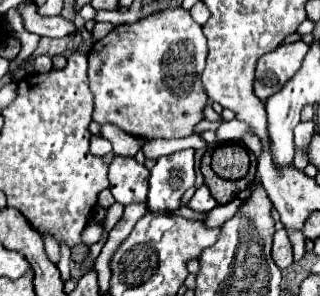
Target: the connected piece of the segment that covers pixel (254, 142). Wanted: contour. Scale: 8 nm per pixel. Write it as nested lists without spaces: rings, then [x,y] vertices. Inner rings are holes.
[[[247,133],[242,138],[242,142],[250,151],[252,151],[256,155],[257,158],[258,156],[260,156],[262,145],[258,136],[253,133]]]

